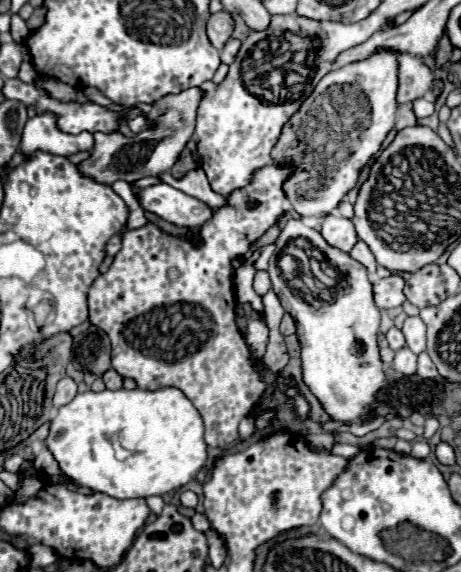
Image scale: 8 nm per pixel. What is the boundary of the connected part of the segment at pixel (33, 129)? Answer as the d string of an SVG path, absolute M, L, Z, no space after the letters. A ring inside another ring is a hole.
M42 114L42 116L34 116L26 122L20 150L24 154L44 150L44 152L58 154L58 156L70 156L78 150L92 150L92 144L94 144L92 134L88 134L88 132L76 134L76 136L64 134L56 128L54 114Z

